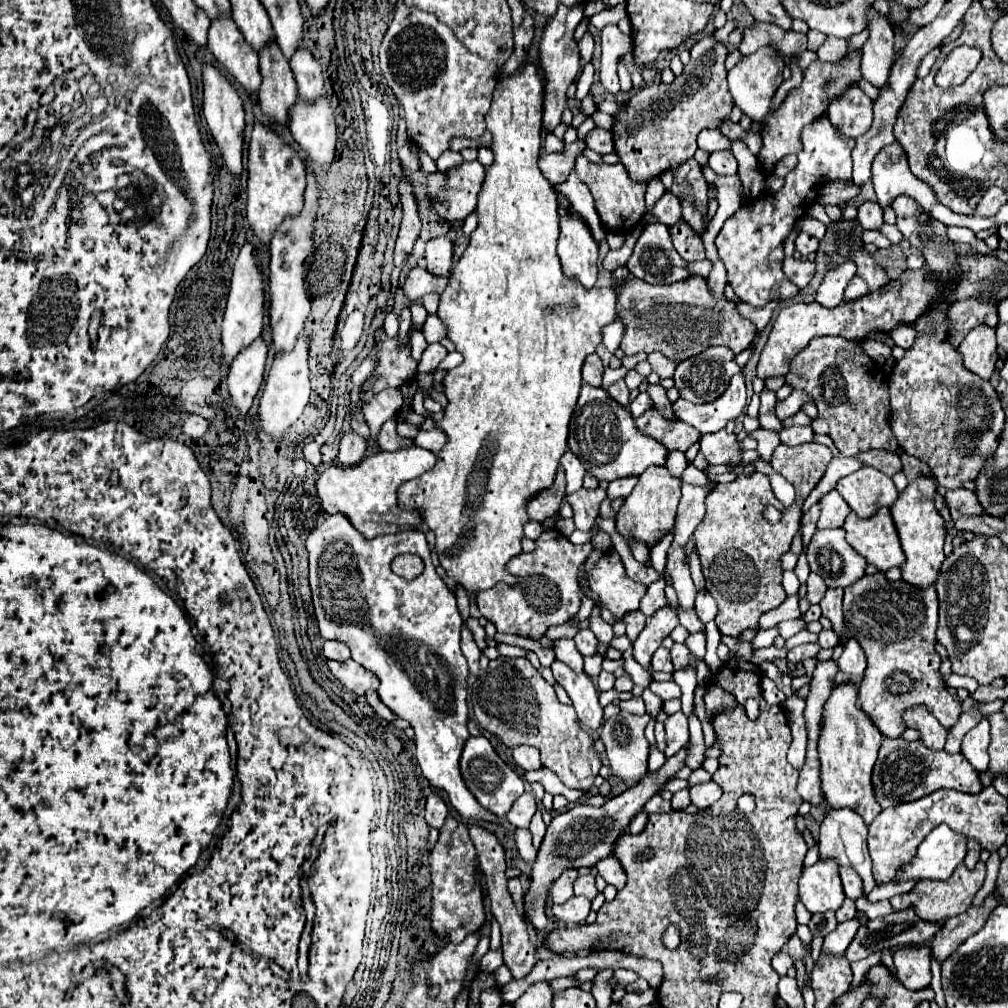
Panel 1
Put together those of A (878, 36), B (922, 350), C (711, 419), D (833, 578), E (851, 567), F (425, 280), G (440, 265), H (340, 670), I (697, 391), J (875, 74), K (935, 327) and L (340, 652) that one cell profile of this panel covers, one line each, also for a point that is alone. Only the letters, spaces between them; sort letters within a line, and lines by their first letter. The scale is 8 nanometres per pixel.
A J
B K
C
D E
F
G
H
I
L

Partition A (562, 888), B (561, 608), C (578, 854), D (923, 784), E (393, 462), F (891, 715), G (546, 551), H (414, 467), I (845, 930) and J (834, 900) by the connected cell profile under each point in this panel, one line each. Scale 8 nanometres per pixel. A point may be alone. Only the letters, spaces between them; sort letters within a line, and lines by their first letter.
A
B G
C
D
E H
F
I
J

